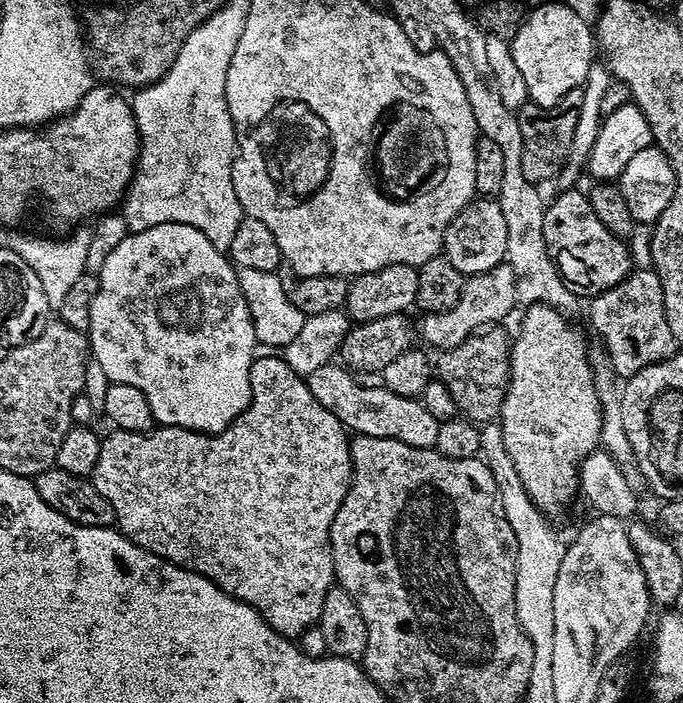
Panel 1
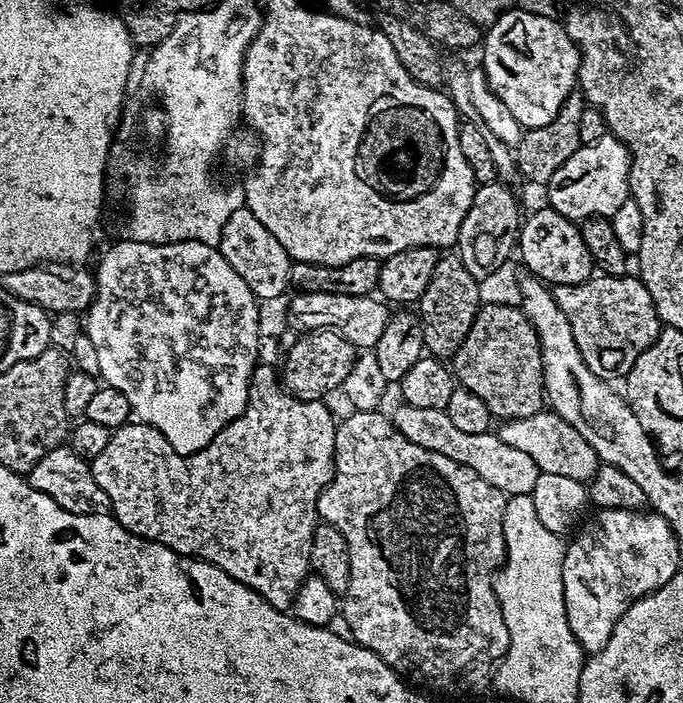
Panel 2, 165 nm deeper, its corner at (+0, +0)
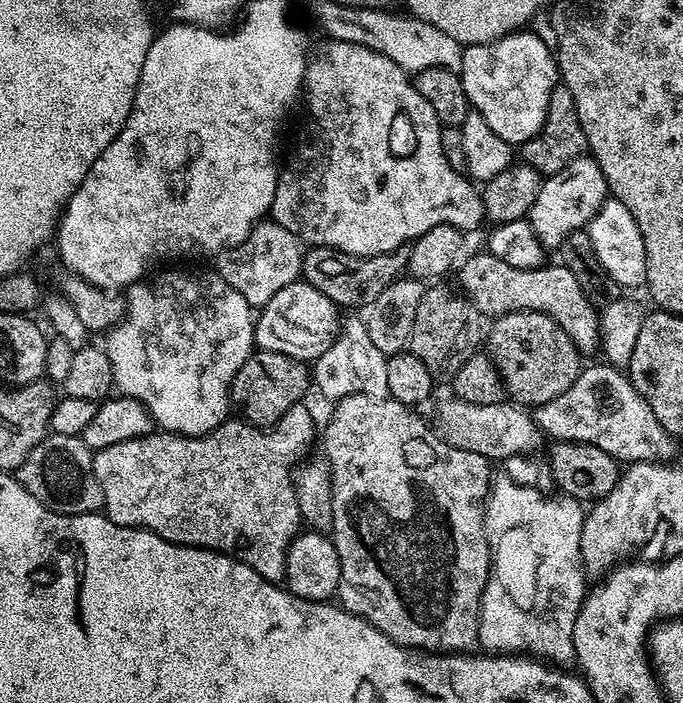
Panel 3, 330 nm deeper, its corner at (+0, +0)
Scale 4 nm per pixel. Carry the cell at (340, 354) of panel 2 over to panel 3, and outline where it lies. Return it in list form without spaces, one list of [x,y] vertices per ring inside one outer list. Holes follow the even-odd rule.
[[[258,350],[239,368],[232,383],[233,401],[244,404],[245,419],[256,427],[272,427],[290,406],[299,403],[311,387],[312,374],[299,357],[284,352]]]

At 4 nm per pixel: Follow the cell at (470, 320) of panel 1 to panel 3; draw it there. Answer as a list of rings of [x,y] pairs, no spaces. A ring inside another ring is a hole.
[[[303,282],[282,286],[282,290],[278,290],[270,302],[263,304],[255,317],[255,347],[299,358],[315,358],[335,342],[342,327],[340,315],[341,309],[333,300],[326,298],[322,290],[314,290],[314,286]]]

